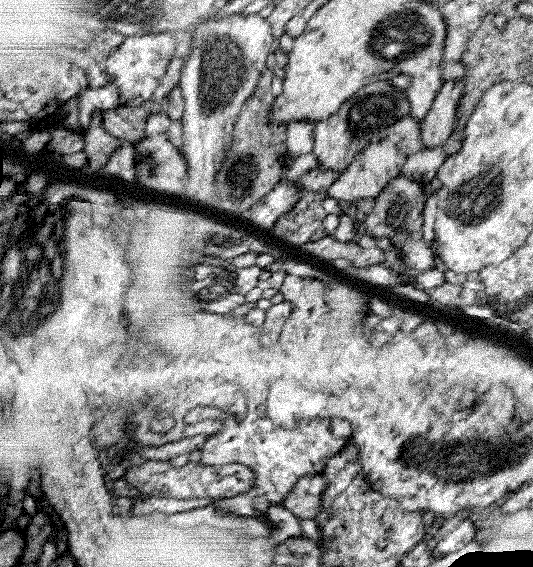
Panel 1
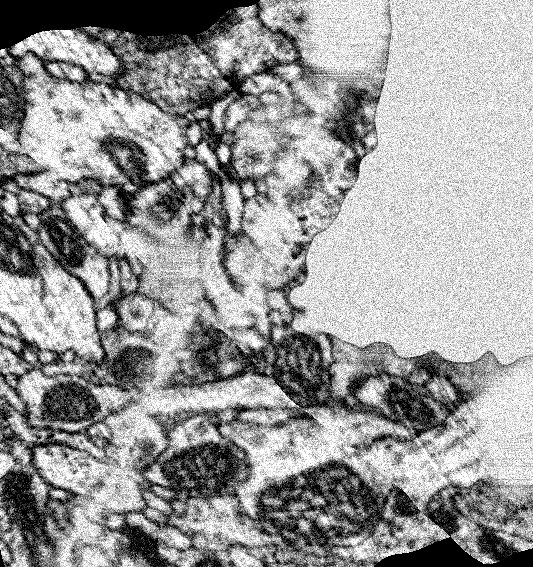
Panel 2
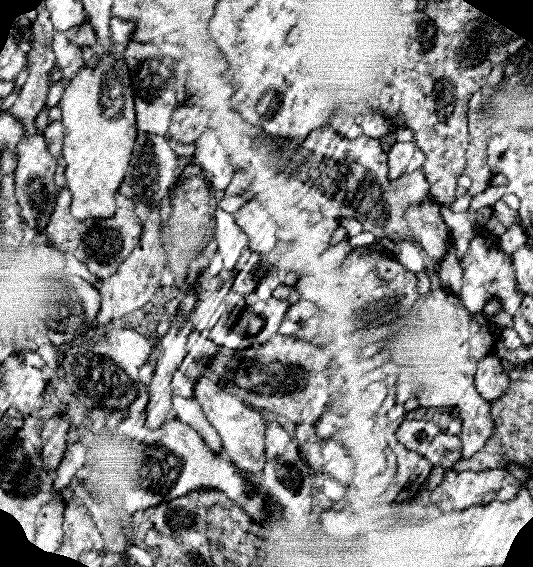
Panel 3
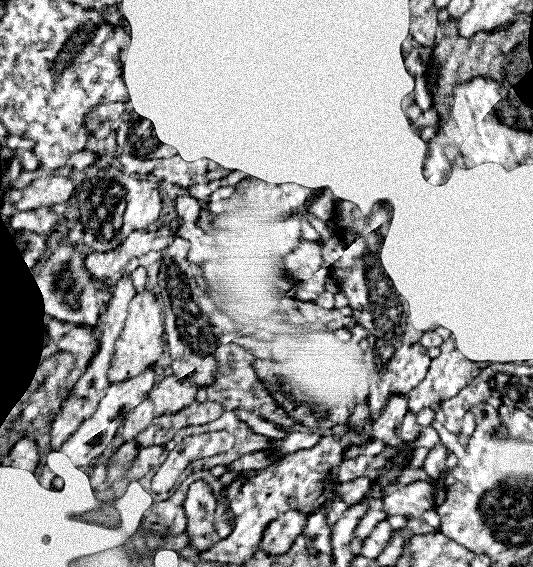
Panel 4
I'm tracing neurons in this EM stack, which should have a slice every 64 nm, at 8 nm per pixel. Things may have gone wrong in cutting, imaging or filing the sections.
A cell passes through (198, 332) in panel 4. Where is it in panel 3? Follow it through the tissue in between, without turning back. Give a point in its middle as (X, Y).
(284, 376)

